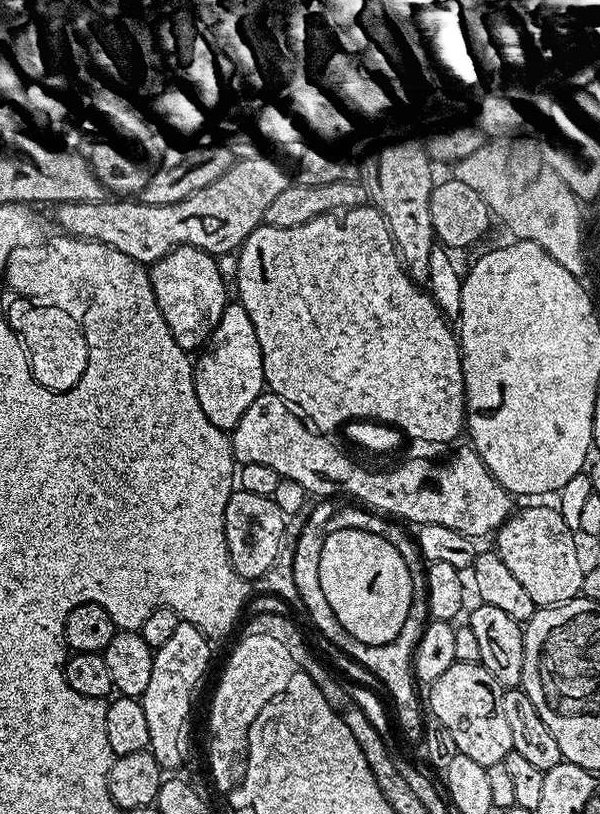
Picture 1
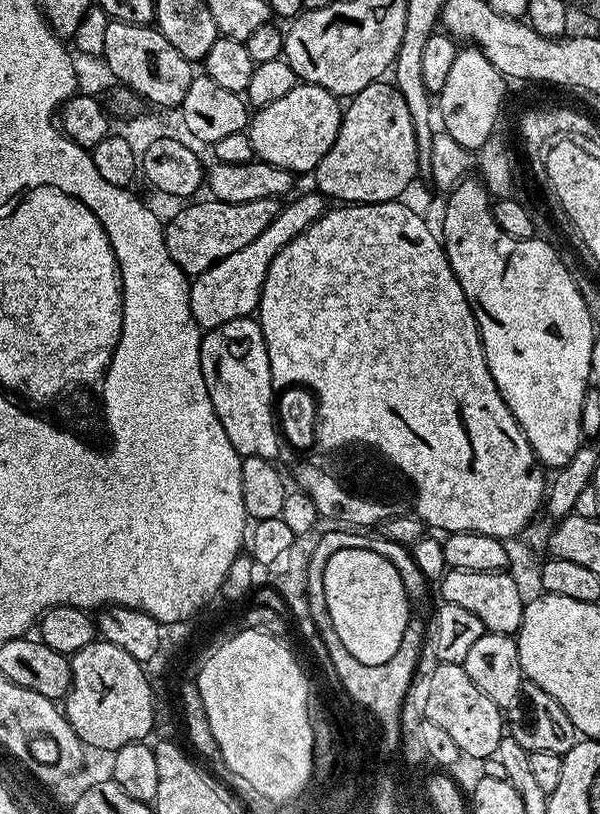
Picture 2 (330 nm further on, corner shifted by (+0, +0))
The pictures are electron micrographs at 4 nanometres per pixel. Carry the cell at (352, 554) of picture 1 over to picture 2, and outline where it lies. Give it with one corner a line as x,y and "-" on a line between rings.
340,549
336,560
328,564
328,604
332,604
332,620
336,620
340,636
344,636
344,644
348,644
360,660
368,660
368,664
380,664
380,660
388,660
388,656
396,652
400,628
404,628
404,604
408,600
399,570
388,558
372,553
370,549

